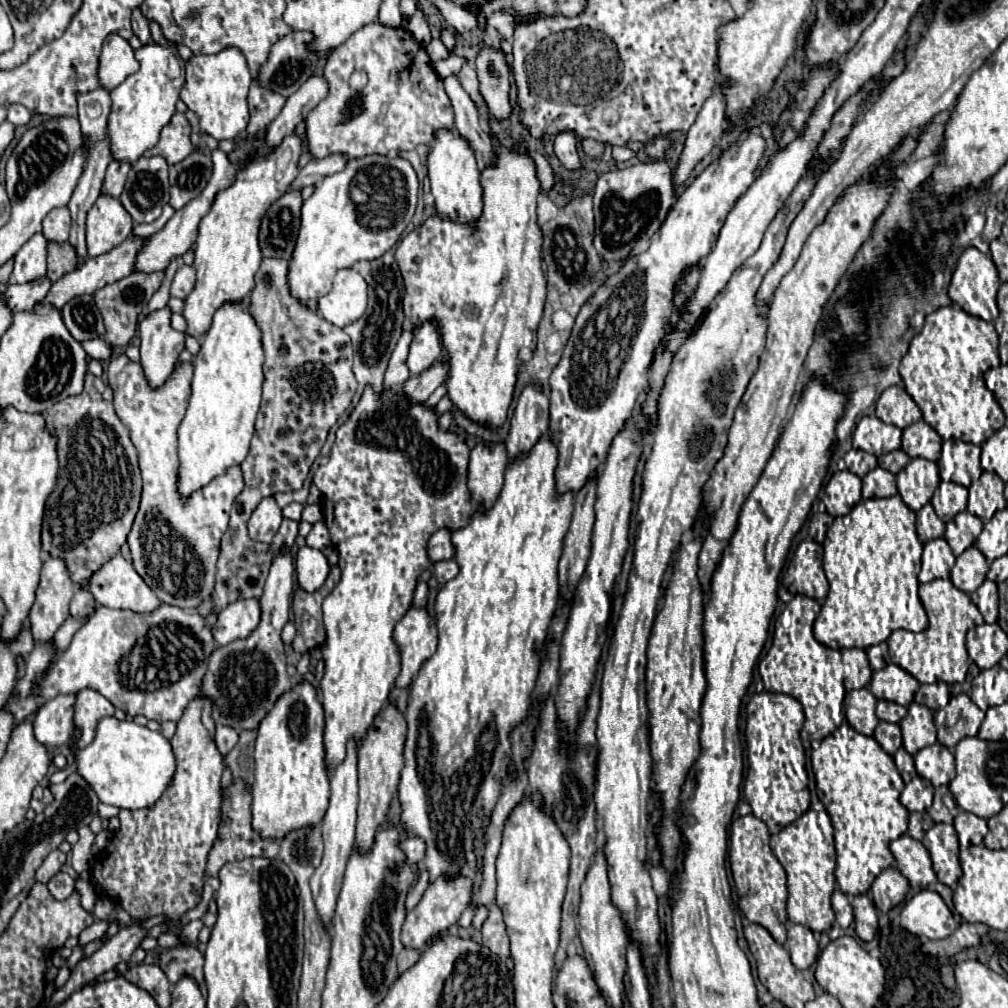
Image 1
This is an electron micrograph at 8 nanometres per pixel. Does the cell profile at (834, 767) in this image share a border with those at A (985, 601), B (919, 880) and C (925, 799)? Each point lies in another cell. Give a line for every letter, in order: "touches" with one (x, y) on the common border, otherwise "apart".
A: apart
B: touches (891, 850)
C: touches (901, 802)

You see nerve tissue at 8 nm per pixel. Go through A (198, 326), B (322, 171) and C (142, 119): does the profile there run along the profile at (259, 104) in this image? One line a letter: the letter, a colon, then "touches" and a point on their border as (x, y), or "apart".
A: touches (252, 136)
B: apart
C: apart

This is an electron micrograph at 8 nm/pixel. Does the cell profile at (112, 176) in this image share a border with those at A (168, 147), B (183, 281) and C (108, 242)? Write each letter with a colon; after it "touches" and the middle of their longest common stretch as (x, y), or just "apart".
A: apart
B: apart
C: touches (110, 196)

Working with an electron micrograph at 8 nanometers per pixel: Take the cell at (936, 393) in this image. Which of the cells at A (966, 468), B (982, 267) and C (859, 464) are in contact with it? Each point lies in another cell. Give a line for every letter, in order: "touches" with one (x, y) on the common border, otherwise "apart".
A: touches (962, 440)
B: touches (971, 314)
C: apart

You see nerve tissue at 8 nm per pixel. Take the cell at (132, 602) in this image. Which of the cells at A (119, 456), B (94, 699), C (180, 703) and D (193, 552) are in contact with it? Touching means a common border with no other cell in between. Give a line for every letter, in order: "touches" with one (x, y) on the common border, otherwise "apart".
A: touches (101, 567)
B: apart
C: touches (129, 609)
D: touches (145, 581)

